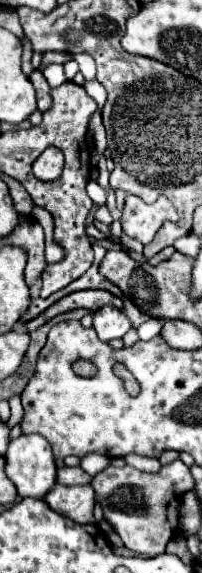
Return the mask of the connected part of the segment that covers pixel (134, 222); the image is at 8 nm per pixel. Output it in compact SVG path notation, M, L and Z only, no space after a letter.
M127 196L121 214L121 226L127 236L139 240L141 244L149 244L161 224L175 216L177 210L167 198L159 198L155 204L145 204L137 196Z

